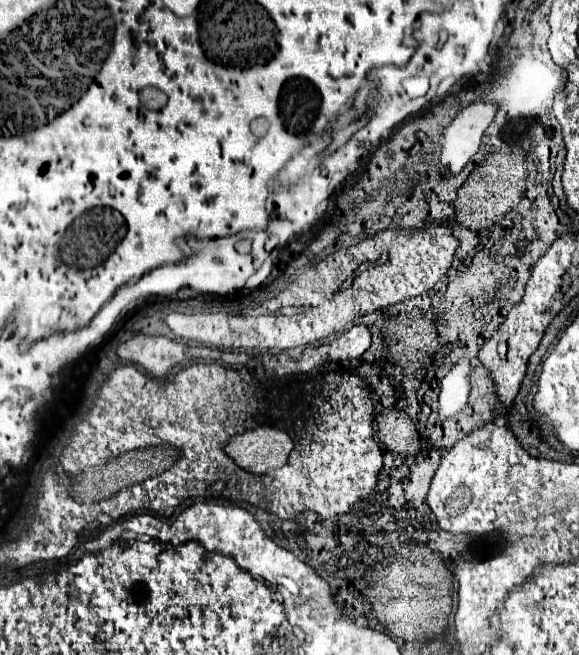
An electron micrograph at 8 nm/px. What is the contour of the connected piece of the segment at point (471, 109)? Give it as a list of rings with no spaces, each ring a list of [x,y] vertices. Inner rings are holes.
[[[475,102],[461,110],[457,118],[445,128],[443,132],[443,148],[441,148],[441,164],[439,174],[453,176],[459,174],[465,164],[473,158],[473,154],[479,150],[481,136],[487,130],[487,126],[495,118],[495,106]]]

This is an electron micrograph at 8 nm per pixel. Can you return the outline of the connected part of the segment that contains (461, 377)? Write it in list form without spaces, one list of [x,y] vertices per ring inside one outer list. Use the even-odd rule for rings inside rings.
[[[459,360],[455,368],[441,380],[439,392],[439,418],[447,418],[459,412],[469,398],[469,360]]]

